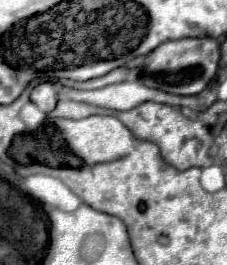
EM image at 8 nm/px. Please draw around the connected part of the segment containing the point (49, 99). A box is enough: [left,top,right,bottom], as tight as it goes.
[31,82,59,112]

